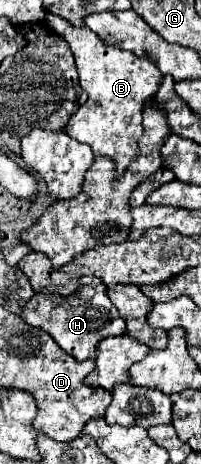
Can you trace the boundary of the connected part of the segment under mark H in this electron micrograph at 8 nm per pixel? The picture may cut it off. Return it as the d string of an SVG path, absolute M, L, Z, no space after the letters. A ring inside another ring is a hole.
M83 277L79 289L69 297L59 297L55 293L49 293L49 295L35 293L23 305L21 319L31 327L39 327L39 329L47 331L59 343L59 347L65 353L69 353L71 357L75 357L77 361L93 359L97 355L97 343L101 339L125 333L125 321L119 317L115 305L109 301L105 291L107 291L107 287L97 277L89 277L89 279ZM83 289L89 291L85 301L81 297Z

